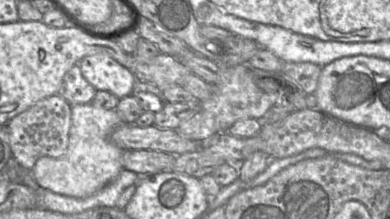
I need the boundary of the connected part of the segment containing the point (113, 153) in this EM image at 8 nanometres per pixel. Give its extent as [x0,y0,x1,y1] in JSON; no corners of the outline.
[32,103,124,198]

